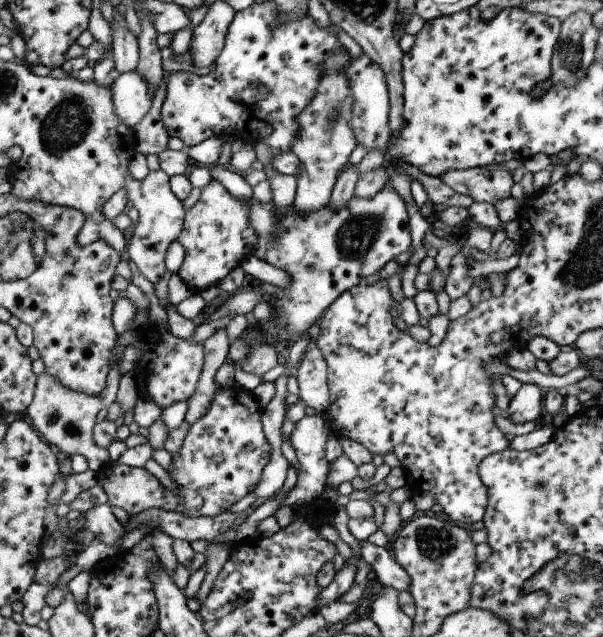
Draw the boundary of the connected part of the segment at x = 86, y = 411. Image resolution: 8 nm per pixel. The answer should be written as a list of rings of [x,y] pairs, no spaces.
[[[116,365],[109,373],[109,382],[103,396],[90,396],[66,388],[44,371],[37,379],[35,400],[28,407],[26,416],[32,421],[33,427],[40,431],[41,436],[46,438],[45,441],[48,441],[48,444],[58,447],[67,457],[81,454],[88,459],[90,470],[100,471],[112,460],[107,449],[100,447],[95,441],[96,415],[102,409],[106,410],[112,403],[117,402],[122,377]]]

